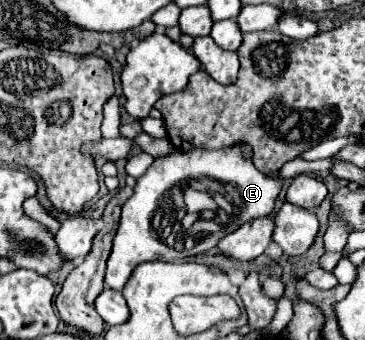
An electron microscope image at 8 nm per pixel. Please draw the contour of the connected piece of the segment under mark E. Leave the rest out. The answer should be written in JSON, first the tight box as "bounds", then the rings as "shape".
{"bounds":[105,144,319,290],"shape":[[[231,144],[227,148],[219,150],[209,150],[209,148],[193,148],[193,150],[173,150],[171,154],[157,156],[155,162],[149,166],[149,170],[137,178],[137,184],[133,188],[133,196],[123,204],[123,216],[119,220],[117,234],[113,238],[113,250],[107,260],[107,274],[105,274],[105,286],[113,290],[123,290],[127,280],[131,278],[133,270],[151,260],[161,260],[161,262],[181,262],[189,258],[189,236],[185,230],[179,228],[179,222],[175,222],[175,214],[165,210],[165,196],[167,192],[187,180],[199,180],[199,178],[211,178],[215,182],[225,184],[225,200],[229,204],[229,222],[221,226],[221,232],[213,232],[213,236],[197,236],[193,240],[193,256],[207,252],[213,248],[223,236],[239,228],[241,224],[253,220],[253,218],[263,218],[269,216],[275,208],[275,200],[281,192],[281,186],[285,180],[291,176],[303,174],[303,172],[317,172],[319,174],[319,160],[317,162],[305,162],[305,160],[293,160],[287,162],[277,178],[265,176],[259,172],[251,158],[245,158],[241,152],[241,144]]]}

